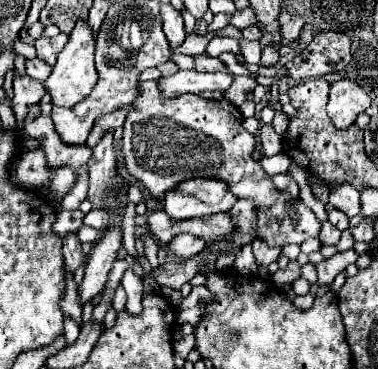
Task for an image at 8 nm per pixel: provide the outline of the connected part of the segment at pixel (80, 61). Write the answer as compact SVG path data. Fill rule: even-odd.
M79 21L79 25L75 25L73 33L69 35L69 41L67 41L65 49L59 53L59 59L57 59L57 65L53 67L53 73L43 83L45 93L51 97L53 105L73 107L93 91L93 87L97 83L97 69L95 69L95 61L93 61L95 55L93 53L95 53L93 33L91 33L87 21Z

